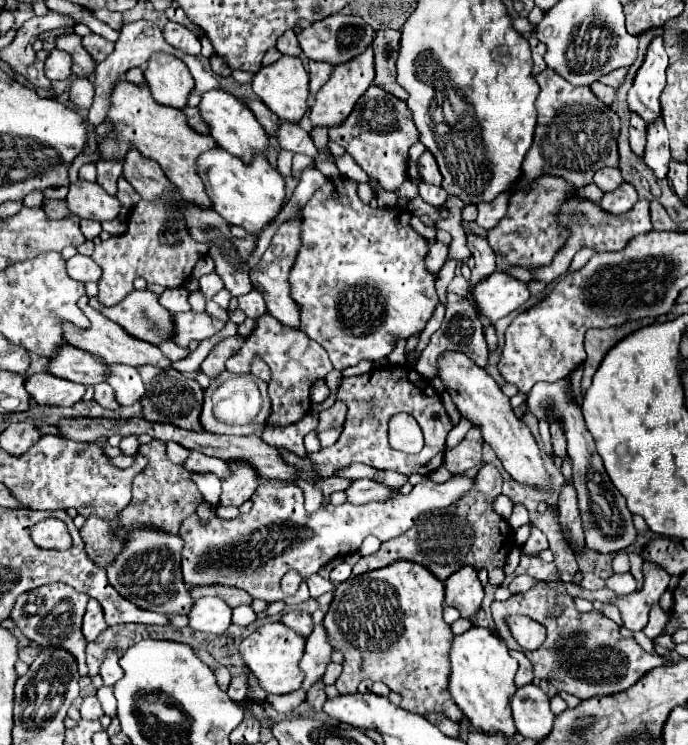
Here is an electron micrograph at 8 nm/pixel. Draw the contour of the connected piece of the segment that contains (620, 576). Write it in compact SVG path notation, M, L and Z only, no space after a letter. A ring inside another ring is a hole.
M630 571L628 573L612 573L606 579L606 589L614 591L616 597L624 597L624 595L636 591L636 585L638 585L638 581L634 579L634 575Z

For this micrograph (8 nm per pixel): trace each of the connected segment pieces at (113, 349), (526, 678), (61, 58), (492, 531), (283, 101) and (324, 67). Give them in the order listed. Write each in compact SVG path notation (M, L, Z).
M80 297L78 299L78 307L82 309L82 313L90 319L90 329L70 329L70 325L66 325L66 341L82 351L88 351L100 359L104 359L106 363L124 363L124 365L154 365L154 367L170 367L170 361L160 353L160 349L156 345L146 345L146 341L138 341L136 337L130 337L120 325L116 325L114 321L106 319L100 311L92 309L88 305L88 297Z
M510 651L510 655L518 661L518 673L516 673L516 685L526 685L526 683L532 683L534 681L534 675L532 675L532 663L526 659L526 655L522 651Z
M52 49L48 53L48 59L44 61L44 71L46 71L46 77L56 81L56 79L66 79L70 77L70 65L72 65L72 59L66 51L60 51L60 49Z
M484 465L474 481L474 487L454 505L448 509L438 509L422 515L412 529L408 529L404 535L390 539L382 543L380 551L368 557L360 557L358 563L354 565L352 573L360 575L384 565L390 565L396 559L406 559L406 561L416 561L430 569L440 581L448 579L454 571L458 571L464 565L474 565L476 569L486 567L488 577L492 585L500 585L504 581L504 561L508 553L514 549L514 531L504 521L498 517L492 509L492 501L498 497L502 491L502 475L494 465Z
M282 55L272 65L262 67L252 79L252 89L254 89L256 97L260 101L264 101L268 105L268 109L272 109L282 121L292 121L292 123L300 121L308 109L308 73L306 73L300 57Z
M310 63L310 99L320 91L320 87L330 79L332 67L328 63Z

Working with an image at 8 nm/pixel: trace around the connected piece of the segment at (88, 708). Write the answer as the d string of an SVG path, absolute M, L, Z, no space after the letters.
M94 695L84 699L84 703L80 707L80 713L82 713L82 719L100 719L104 715L104 711L102 711L102 707L100 707L100 703Z

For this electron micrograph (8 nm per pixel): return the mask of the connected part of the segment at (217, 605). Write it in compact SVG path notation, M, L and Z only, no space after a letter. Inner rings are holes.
M200 597L192 603L188 613L188 625L194 631L220 635L228 629L232 609L218 597Z

